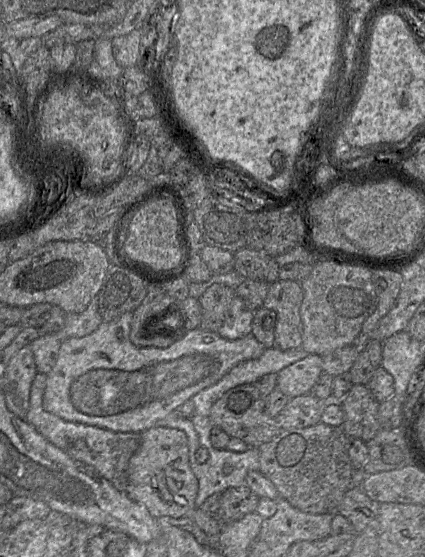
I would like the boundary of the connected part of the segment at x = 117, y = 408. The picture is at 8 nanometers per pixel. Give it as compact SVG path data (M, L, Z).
M126 312L112 321L103 322L94 332L87 336L82 338L69 338L61 342L57 361L51 371L47 374L46 387L43 395L44 410L68 422L95 426L113 432L142 433L155 426L156 421L166 417L185 401L191 399L195 394L218 382L234 366L243 361L260 357L266 349L260 342L258 342L252 333L235 340L227 340L221 337L218 332L206 331L200 327L184 331L184 335L178 339L174 338L173 343L165 348L137 347L129 338L132 319L133 313Z

